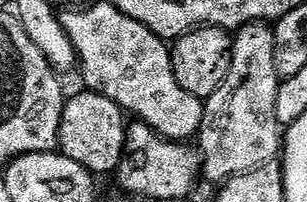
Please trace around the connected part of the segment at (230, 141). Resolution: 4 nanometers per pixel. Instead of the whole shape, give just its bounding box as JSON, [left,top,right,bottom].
[201,23,285,183]

